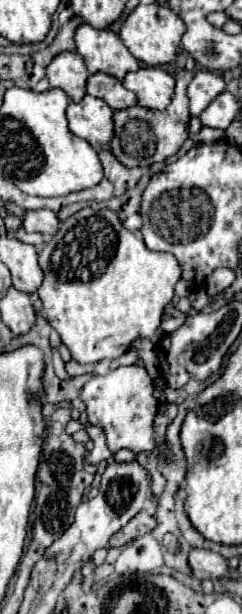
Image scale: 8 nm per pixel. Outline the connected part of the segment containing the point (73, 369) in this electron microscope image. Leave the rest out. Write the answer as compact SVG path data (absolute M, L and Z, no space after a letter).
M70 360L70 362L66 364L66 372L68 372L70 376L86 374L86 372L92 372L92 370L94 370L94 366L92 366L92 364L78 364L76 360Z

